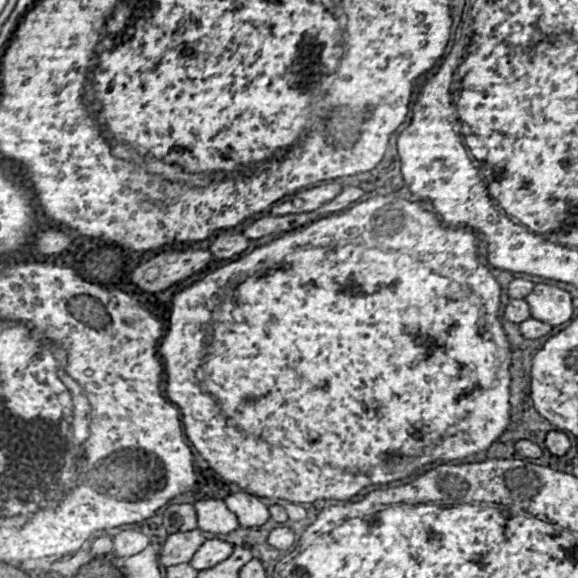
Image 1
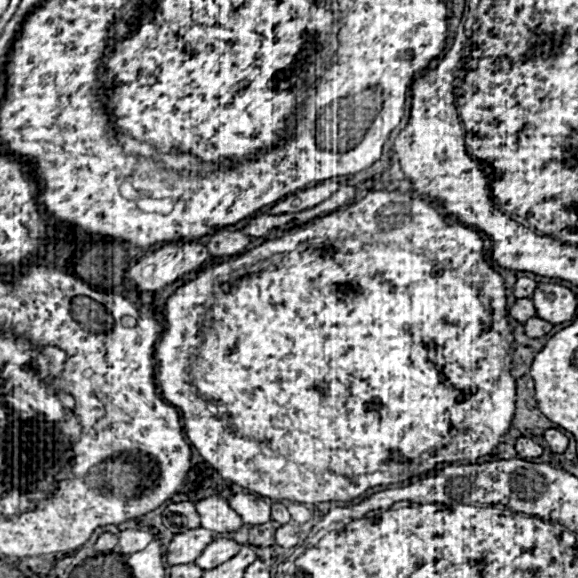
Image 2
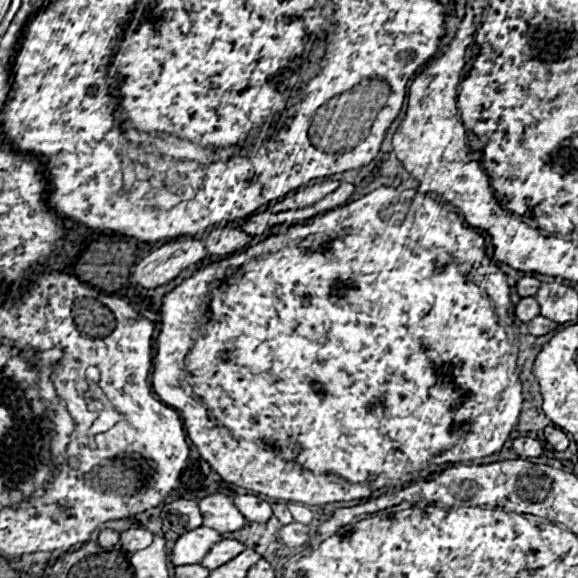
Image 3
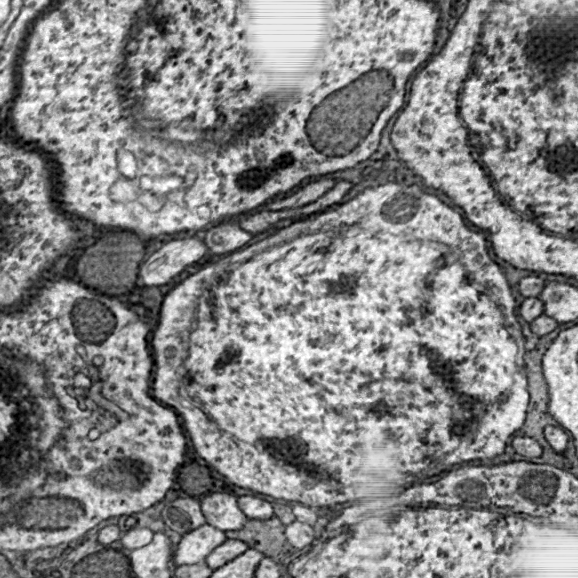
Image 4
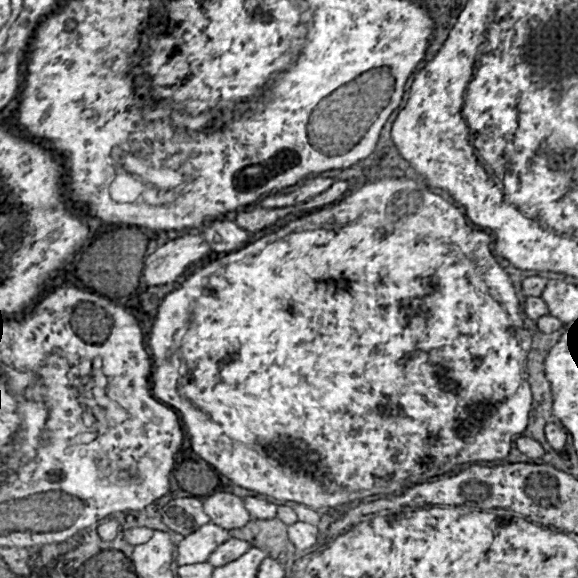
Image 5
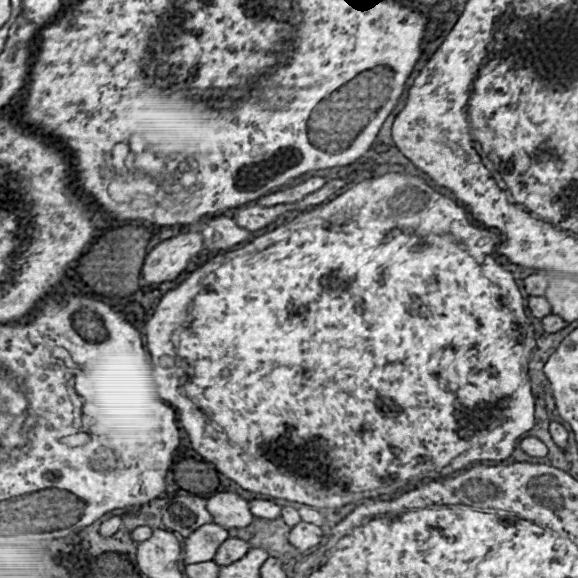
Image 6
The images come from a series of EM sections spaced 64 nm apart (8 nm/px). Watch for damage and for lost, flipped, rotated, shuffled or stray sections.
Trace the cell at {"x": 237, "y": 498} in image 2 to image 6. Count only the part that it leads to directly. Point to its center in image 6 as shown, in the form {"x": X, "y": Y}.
{"x": 264, "y": 510}

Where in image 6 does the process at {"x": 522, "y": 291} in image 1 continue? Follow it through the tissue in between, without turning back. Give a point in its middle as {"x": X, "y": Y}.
{"x": 536, "y": 285}

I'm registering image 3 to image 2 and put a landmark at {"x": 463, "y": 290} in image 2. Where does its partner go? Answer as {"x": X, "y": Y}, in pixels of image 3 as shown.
{"x": 463, "y": 290}

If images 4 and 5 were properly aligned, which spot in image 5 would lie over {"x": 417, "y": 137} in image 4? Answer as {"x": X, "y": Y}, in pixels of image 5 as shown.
{"x": 417, "y": 137}

